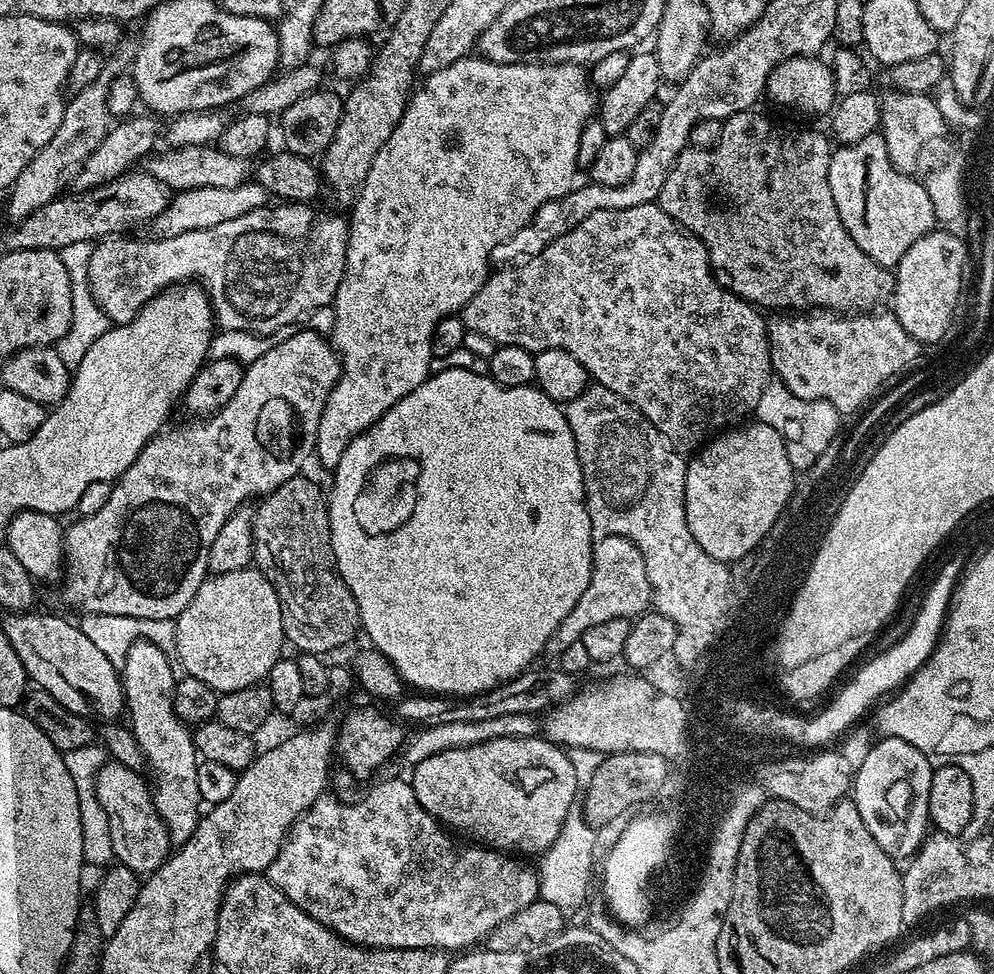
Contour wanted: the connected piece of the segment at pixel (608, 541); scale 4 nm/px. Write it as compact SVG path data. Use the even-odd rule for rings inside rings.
M602 536L592 545L592 577L590 586L578 598L578 603L566 618L562 618L562 626L550 634L550 642L546 642L544 652L552 655L552 658L559 658L562 650L574 642L583 640L586 630L590 626L599 626L601 622L610 622L610 618L623 618L632 620L635 617L643 616L645 612L653 607L652 587L650 578L646 578L646 562L634 546L621 536Z

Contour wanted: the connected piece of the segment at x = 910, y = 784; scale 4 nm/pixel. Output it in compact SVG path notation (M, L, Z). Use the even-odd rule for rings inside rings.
M893 736L877 739L859 760L860 769L854 772L850 784L850 796L858 814L862 814L866 830L874 834L874 842L878 842L888 856L897 862L907 861L919 852L930 832L928 803L934 766L922 750L914 750L910 742Z

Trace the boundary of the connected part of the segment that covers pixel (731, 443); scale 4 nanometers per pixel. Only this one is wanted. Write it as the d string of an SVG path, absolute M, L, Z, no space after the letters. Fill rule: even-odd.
M748 423L719 433L687 461L686 522L694 542L715 560L731 562L750 554L766 538L793 492L794 469L784 439L774 426Z

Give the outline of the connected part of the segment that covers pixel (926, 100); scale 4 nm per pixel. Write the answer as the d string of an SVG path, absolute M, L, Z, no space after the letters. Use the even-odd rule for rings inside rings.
M888 90L885 93L885 96L879 97L880 126L878 132L886 142L890 162L894 162L894 166L900 172L919 173L920 163L923 162L928 147L944 136L946 121L942 110L938 110L935 99L925 93L906 93L895 90Z

